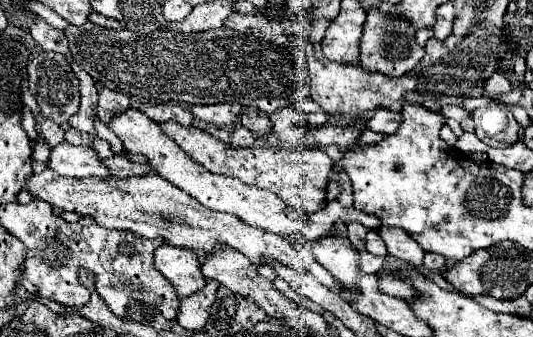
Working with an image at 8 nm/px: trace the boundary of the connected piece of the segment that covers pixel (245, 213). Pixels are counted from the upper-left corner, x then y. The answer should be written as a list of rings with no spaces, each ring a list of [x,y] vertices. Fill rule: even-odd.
[[[127,109],[125,113],[113,117],[113,123],[109,123],[109,129],[123,141],[123,147],[127,153],[137,153],[137,155],[147,157],[147,165],[151,165],[163,179],[167,179],[175,187],[183,189],[185,193],[195,197],[205,207],[209,207],[213,211],[233,213],[249,225],[259,225],[261,229],[279,233],[279,235],[291,235],[291,233],[299,233],[303,229],[305,217],[299,213],[293,213],[293,209],[281,205],[281,199],[275,193],[247,185],[235,177],[211,173],[203,165],[197,165],[191,157],[187,157],[183,153],[183,149],[177,149],[173,139],[169,139],[165,133],[161,133],[161,127],[155,121],[149,121],[137,109]]]

